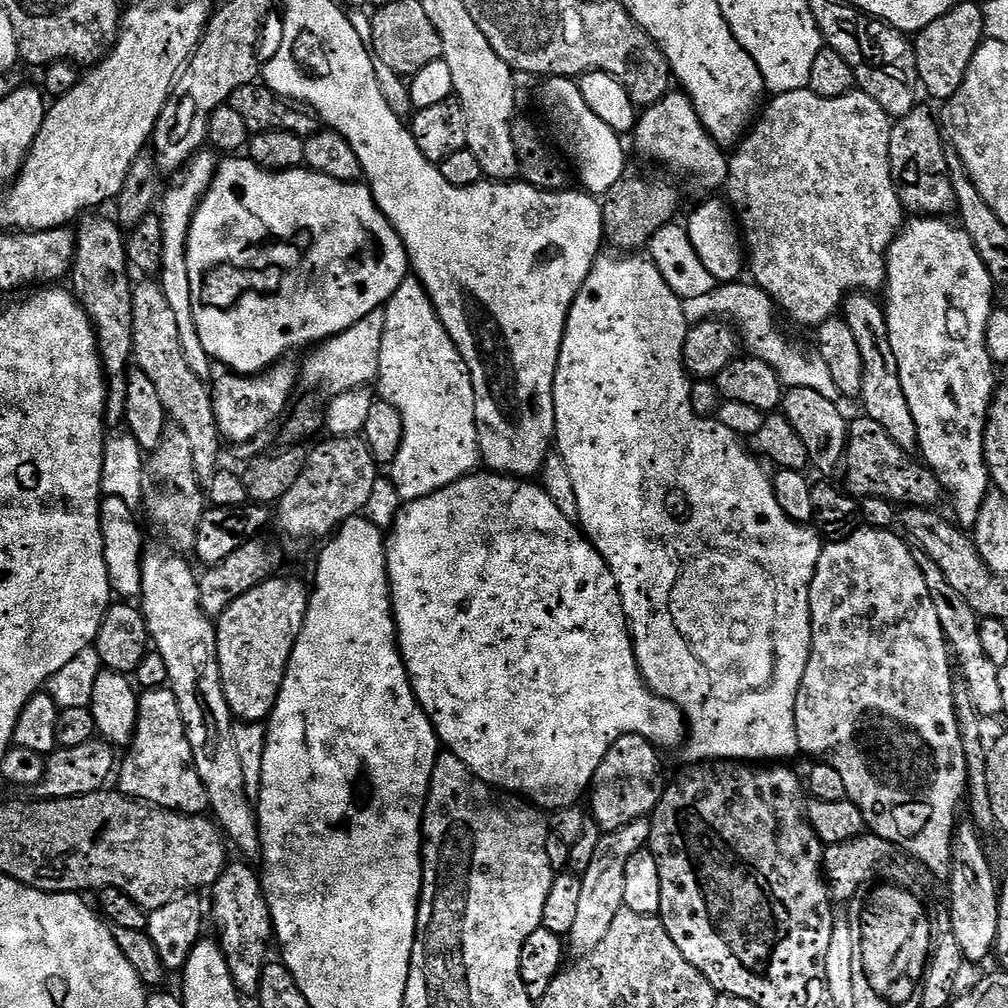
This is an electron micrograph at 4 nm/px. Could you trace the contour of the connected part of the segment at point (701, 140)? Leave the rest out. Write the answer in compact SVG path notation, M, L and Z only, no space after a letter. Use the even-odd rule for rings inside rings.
M669 91L657 104L643 109L636 122L635 136L636 148L646 159L657 160L676 172L696 176L698 187L723 189L727 185L729 157L704 127L696 105L683 91Z

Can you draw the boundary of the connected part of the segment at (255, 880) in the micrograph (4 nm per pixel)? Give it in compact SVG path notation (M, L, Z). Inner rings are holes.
M239 863L225 864L222 874L210 889L210 924L216 927L214 936L226 958L234 986L240 991L241 997L256 998L260 994L262 970L270 960L268 947L273 947L274 929L261 873L257 869L255 872L251 863Z

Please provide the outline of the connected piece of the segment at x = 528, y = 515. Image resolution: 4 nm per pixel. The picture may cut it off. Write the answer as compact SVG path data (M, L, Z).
M473 474L471 476L464 476L458 482L446 486L434 494L426 494L417 500L409 500L403 505L404 509L396 516L396 525L392 528L392 536L390 532L390 535L387 537L386 547L388 549L388 584L392 588L392 614L396 617L396 639L400 645L400 657L404 660L404 665L408 671L408 677L412 683L414 694L418 698L422 710L430 718L430 722L436 731L436 737L439 738L441 745L443 745L447 751L453 752L458 758L462 758L462 762L466 762L466 766L476 777L482 782L491 784L492 787L497 790L515 794L535 804L536 807L541 810L571 808L579 805L581 803L580 795L582 795L583 792L585 795L585 793L591 789L592 779L598 770L598 766L602 762L602 758L606 758L610 746L614 746L614 742L620 736L638 735L642 738L646 738L661 749L679 749L686 739L684 711L674 702L663 700L661 696L655 696L655 694L648 689L648 684L642 678L640 667L636 661L634 646L632 645L632 633L628 631L628 619L624 613L622 598L620 597L620 591L616 585L614 574L610 570L610 566L604 561L604 556L598 554L596 547L590 543L588 537L584 535L583 531L577 527L574 521L570 518L566 518L566 514L556 505L552 495L539 483L533 482L528 478L517 478L514 476L505 476L503 474L484 474L488 476L480 475L481 474Z

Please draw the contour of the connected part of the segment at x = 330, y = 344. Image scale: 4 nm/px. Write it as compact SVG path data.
M383 309L371 311L361 322L356 322L350 330L334 335L318 344L300 366L301 385L316 388L324 386L331 395L350 389L367 387L379 377L382 334L385 333Z

